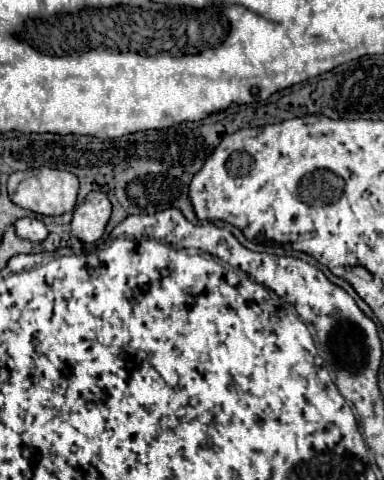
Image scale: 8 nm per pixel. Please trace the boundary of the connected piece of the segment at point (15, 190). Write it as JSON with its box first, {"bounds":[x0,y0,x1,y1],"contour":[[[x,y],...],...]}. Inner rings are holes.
{"bounds":[8,167,78,215],"contour":[[[50,167],[16,171],[8,179],[8,197],[22,209],[34,211],[38,215],[64,215],[74,209],[78,193],[78,179],[68,171],[58,171]]]}

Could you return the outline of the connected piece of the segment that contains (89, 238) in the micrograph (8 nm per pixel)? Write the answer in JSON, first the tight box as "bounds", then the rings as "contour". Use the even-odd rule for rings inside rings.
{"bounds":[72,191,112,243],"contour":[[[92,191],[86,195],[84,203],[74,209],[72,235],[84,243],[94,243],[104,235],[106,223],[110,219],[112,205],[102,191]]]}

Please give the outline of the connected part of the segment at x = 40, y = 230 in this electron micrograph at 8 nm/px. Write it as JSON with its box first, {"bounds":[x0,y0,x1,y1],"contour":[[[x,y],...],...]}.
{"bounds":[16,217,48,241],"contour":[[[24,217],[16,223],[16,235],[22,237],[22,239],[28,239],[28,241],[44,241],[48,237],[48,229],[46,225],[36,219],[36,217]]]}

